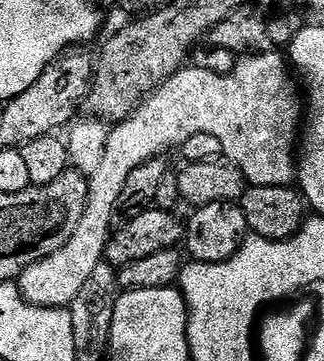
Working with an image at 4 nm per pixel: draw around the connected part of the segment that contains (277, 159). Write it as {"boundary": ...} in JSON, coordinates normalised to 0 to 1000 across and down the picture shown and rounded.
{"boundary":[[[846,141],[747,155],[725,188],[691,208],[657,202],[636,180],[568,183],[565,194],[512,219],[472,260],[454,266],[398,327],[352,343],[330,366],[324,438],[312,443],[299,479],[275,490],[262,590],[225,657],[213,657],[213,668],[188,690],[90,734],[62,756],[52,792],[71,825],[117,850],[216,853],[238,812],[250,812],[250,801],[262,801],[262,789],[296,770],[293,748],[302,745],[306,726],[321,726],[330,673],[343,665],[349,620],[358,615],[355,582],[370,582],[373,524],[386,524],[398,479],[410,479],[410,468],[448,457],[463,440],[494,438],[515,424],[503,418],[525,407],[549,410],[605,368],[648,368],[654,380],[670,380],[670,391],[682,391],[688,404],[691,432],[738,460],[772,515],[901,515],[917,496],[917,399],[929,385],[929,332],[941,319],[941,296],[929,283],[929,252],[904,216],[901,188],[889,166],[877,155],[873,166],[867,155],[870,150]]]}

